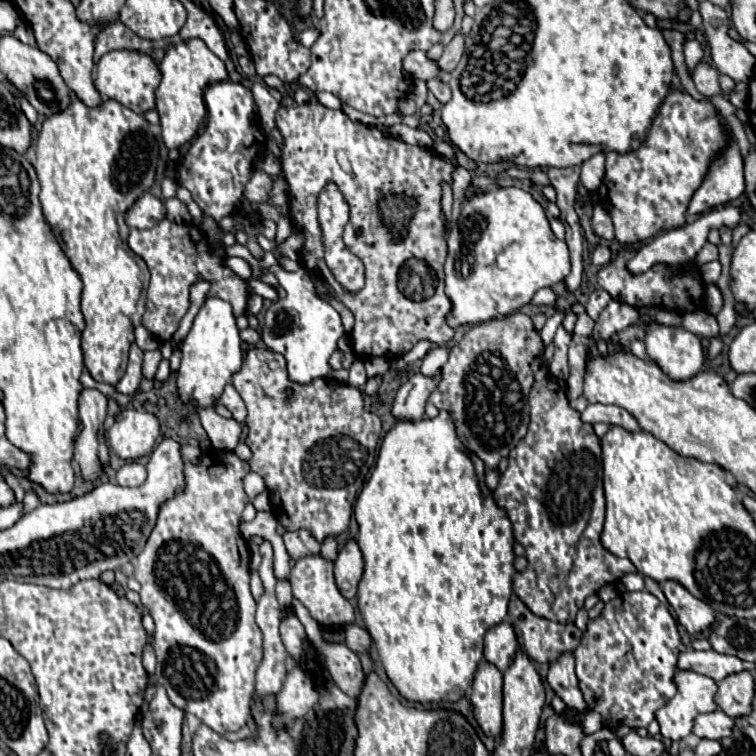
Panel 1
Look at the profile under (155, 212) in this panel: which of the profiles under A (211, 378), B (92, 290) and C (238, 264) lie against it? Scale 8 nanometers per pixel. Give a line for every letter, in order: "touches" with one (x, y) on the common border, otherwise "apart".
A: apart
B: touches (132, 206)
C: apart

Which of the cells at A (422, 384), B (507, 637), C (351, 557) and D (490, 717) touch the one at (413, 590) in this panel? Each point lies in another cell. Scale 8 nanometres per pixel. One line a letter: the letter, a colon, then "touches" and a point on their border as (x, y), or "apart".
A: touches (409, 418)
B: touches (486, 632)
C: touches (363, 567)
D: touches (473, 677)

